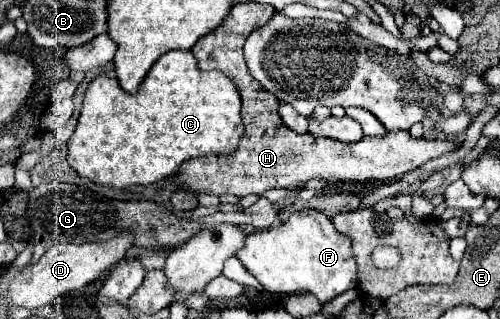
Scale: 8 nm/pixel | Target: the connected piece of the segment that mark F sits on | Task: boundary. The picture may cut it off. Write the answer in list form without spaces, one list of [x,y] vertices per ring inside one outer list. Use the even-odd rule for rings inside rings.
[[[315,209],[297,211],[289,217],[289,221],[285,221],[277,227],[259,229],[259,231],[247,235],[245,245],[235,253],[235,257],[271,293],[283,293],[283,295],[313,293],[321,303],[327,303],[329,299],[333,299],[333,297],[341,295],[343,291],[349,291],[357,285],[357,263],[351,257],[349,239],[345,239],[345,235],[335,231],[331,219],[327,219],[321,211],[315,211]]]

